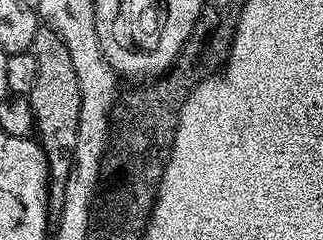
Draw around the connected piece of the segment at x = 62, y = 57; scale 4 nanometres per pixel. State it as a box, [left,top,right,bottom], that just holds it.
[28,27,80,219]

